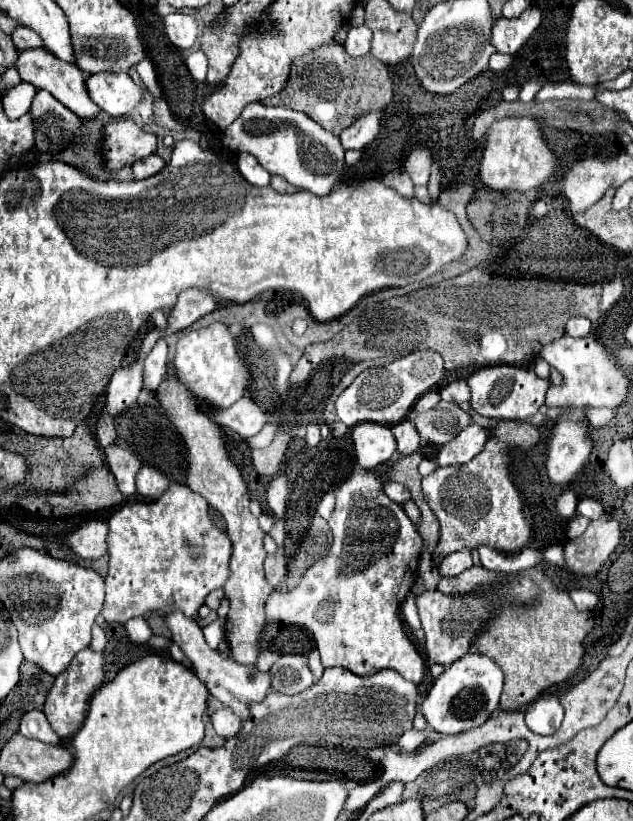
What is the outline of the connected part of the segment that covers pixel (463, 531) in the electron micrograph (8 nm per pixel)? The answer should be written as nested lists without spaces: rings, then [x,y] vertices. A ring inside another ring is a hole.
[[[471,415],[471,419],[483,429],[491,429],[485,449],[461,467],[437,467],[423,479],[425,499],[441,523],[441,539],[433,551],[435,563],[459,549],[491,547],[503,553],[519,553],[531,535],[523,517],[521,495],[509,475],[509,461],[513,451],[535,447],[541,429],[527,421],[495,421],[481,415]]]

